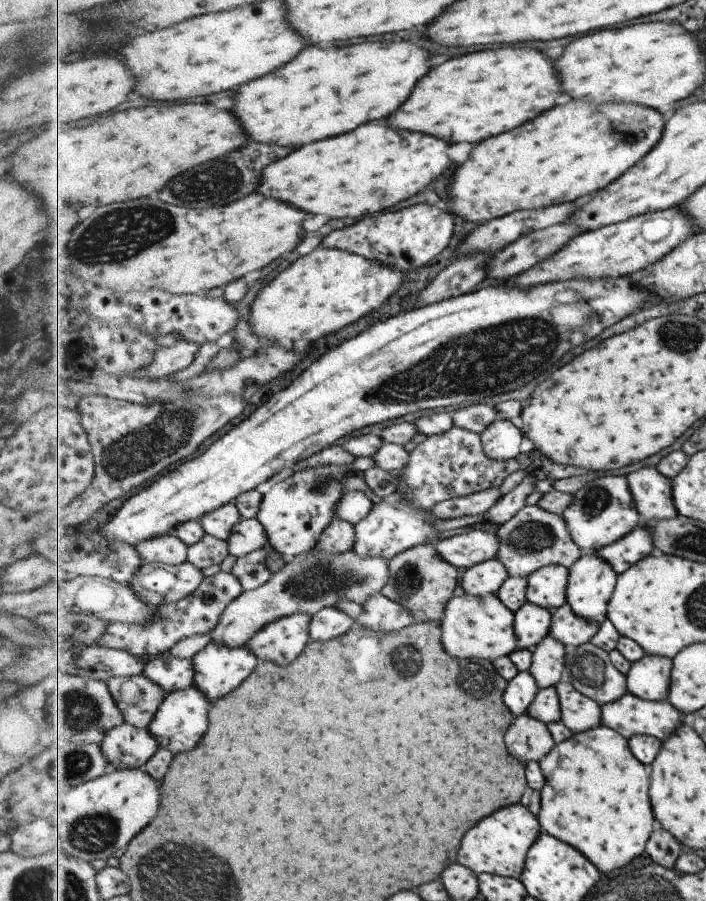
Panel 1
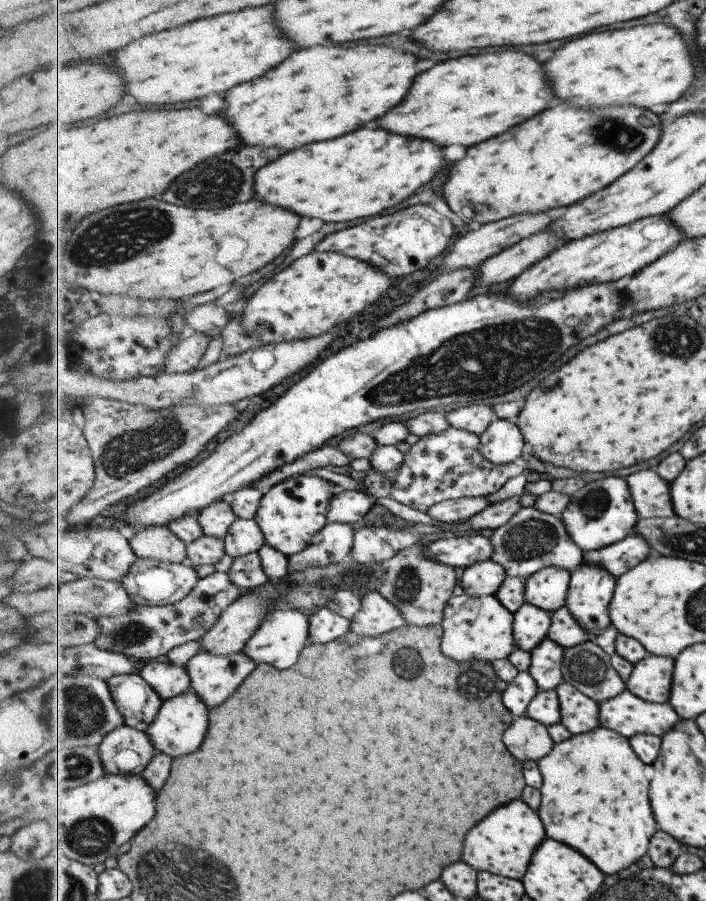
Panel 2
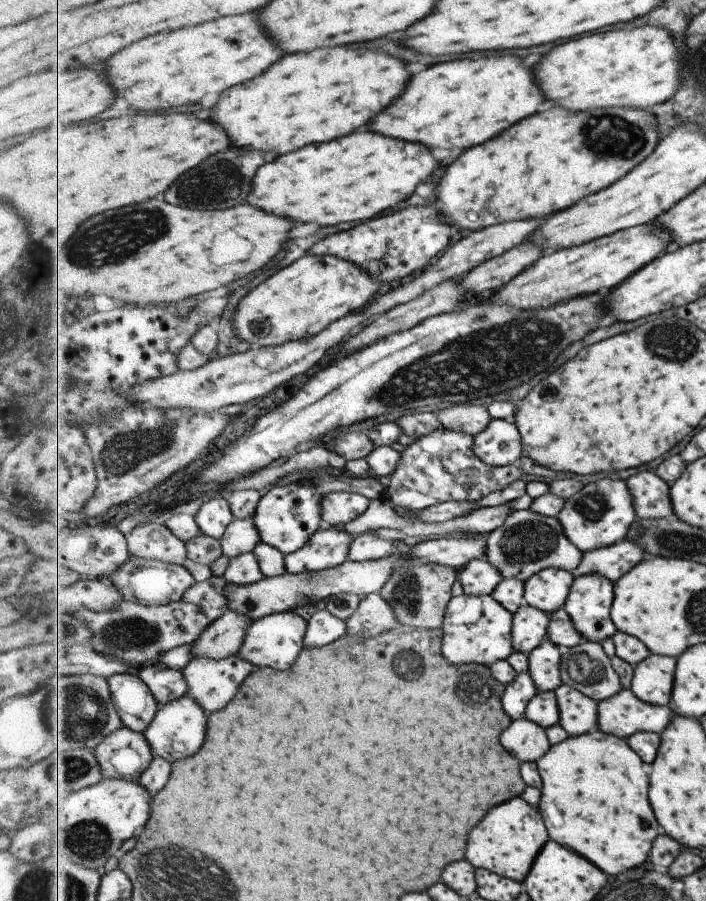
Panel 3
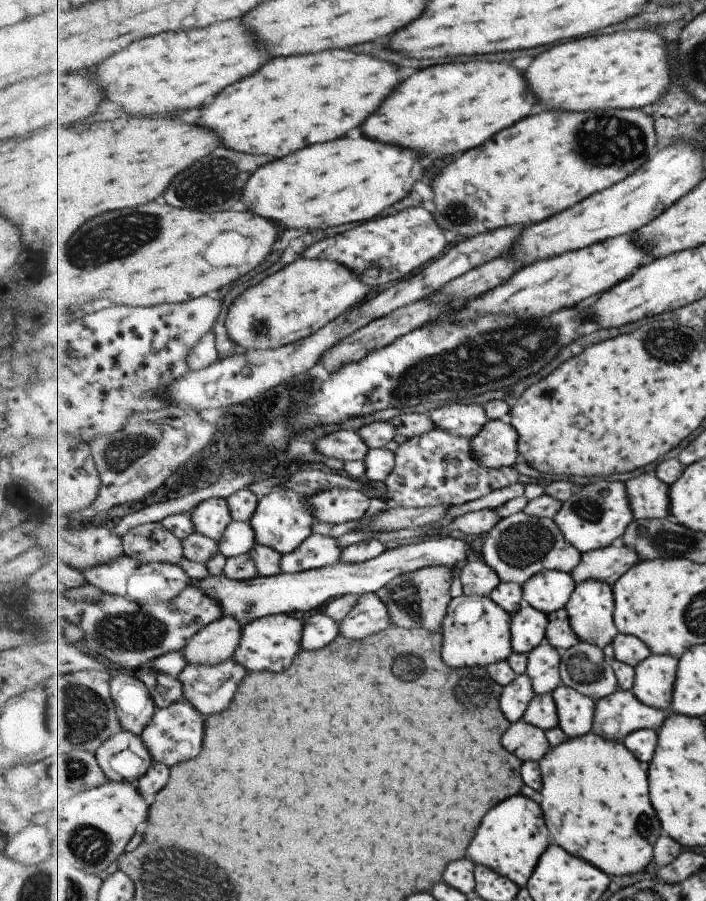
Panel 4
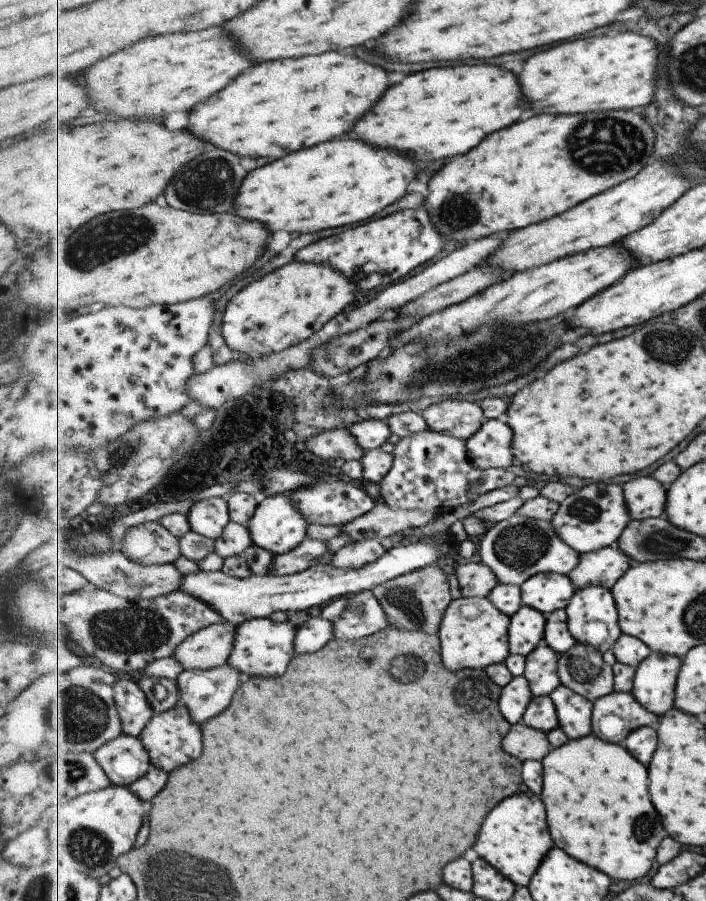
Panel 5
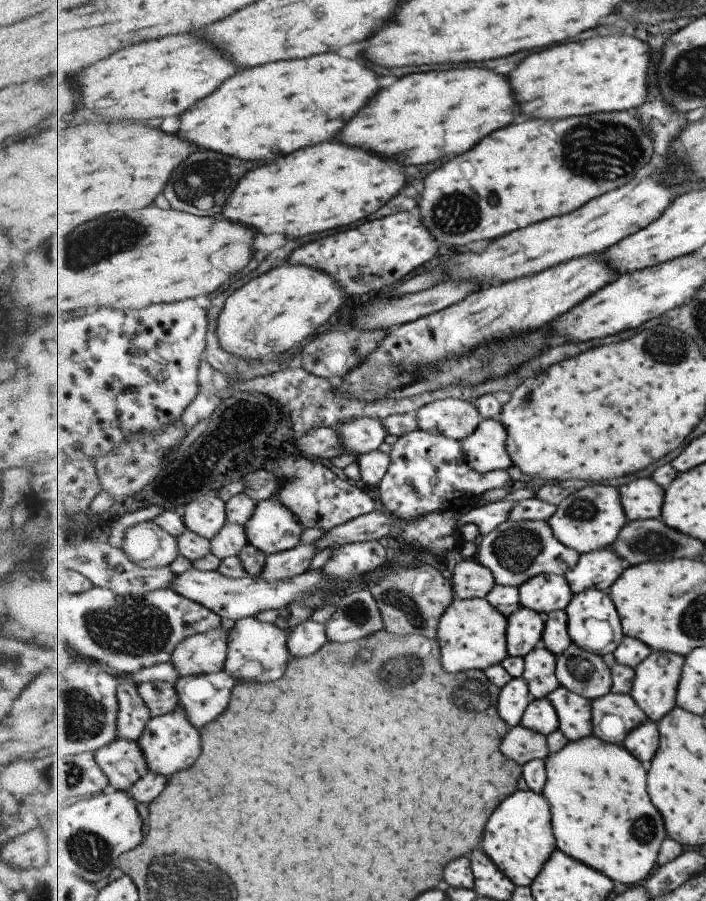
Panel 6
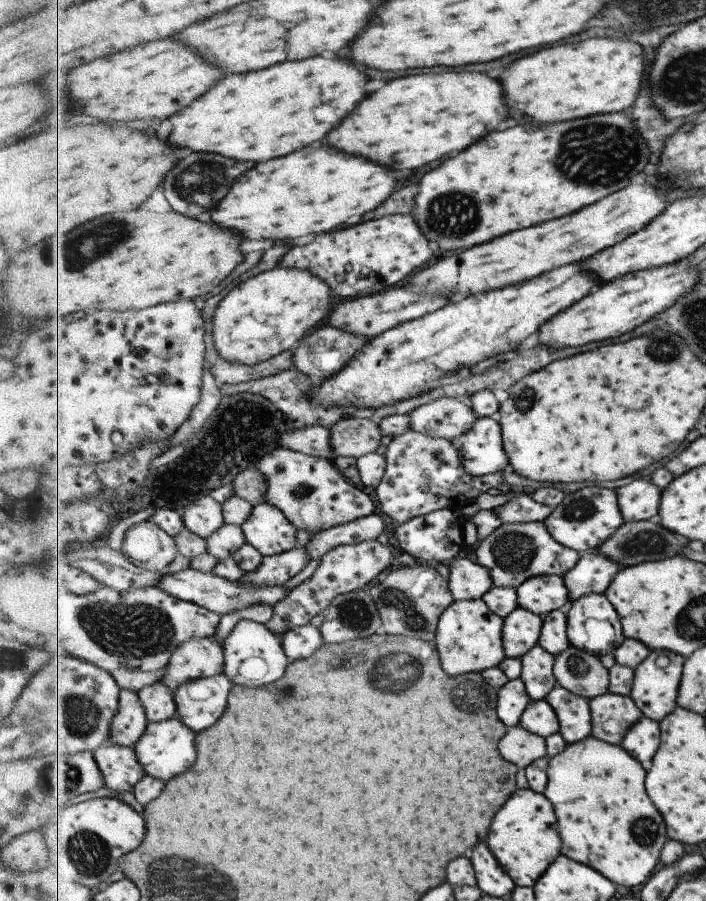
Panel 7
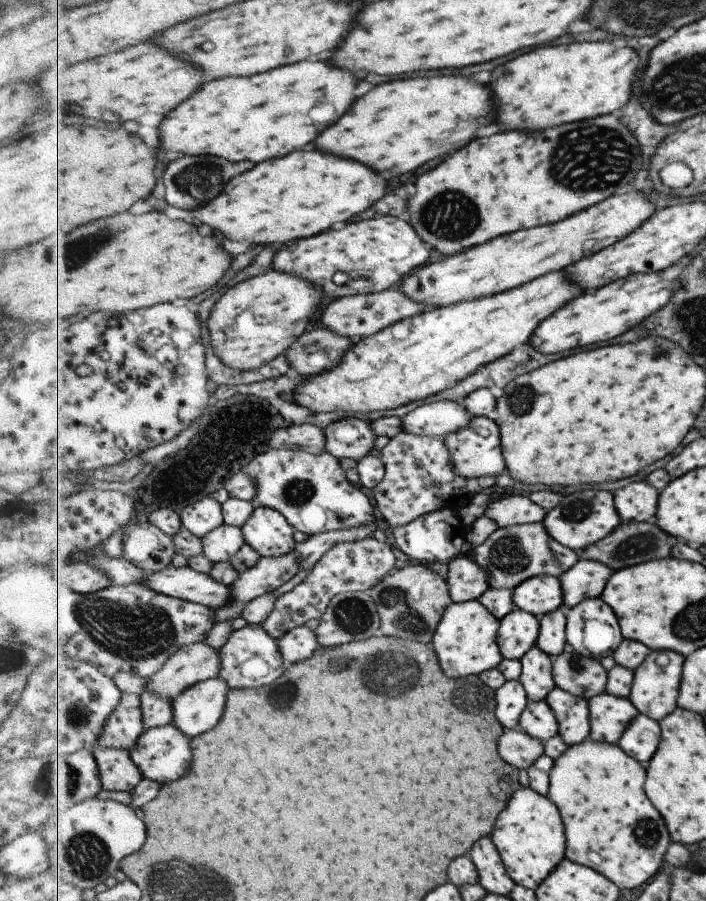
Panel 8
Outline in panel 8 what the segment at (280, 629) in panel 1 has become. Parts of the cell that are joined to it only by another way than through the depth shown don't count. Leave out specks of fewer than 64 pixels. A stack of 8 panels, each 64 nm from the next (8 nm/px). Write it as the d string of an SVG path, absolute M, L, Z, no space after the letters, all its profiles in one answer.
M246 624L243 628L230 634L228 641L220 649L221 674L220 678L227 680L233 688L261 688L273 684L277 678L286 674L288 661L285 660L278 640L275 640L267 630L259 624Z

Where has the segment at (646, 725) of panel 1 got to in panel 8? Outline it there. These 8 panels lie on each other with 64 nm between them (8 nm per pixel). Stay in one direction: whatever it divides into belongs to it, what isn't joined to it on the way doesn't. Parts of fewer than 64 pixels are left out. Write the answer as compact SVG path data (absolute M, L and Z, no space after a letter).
M603 693L590 700L590 714L592 721L591 739L620 745L623 734L640 713L630 698Z

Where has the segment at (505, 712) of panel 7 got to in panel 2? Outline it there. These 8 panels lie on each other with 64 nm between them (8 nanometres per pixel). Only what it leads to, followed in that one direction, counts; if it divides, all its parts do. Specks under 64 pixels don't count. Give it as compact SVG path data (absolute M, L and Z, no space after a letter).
M529 671L520 672L517 678L505 689L505 706L515 718L523 717L539 691L540 688L534 676Z

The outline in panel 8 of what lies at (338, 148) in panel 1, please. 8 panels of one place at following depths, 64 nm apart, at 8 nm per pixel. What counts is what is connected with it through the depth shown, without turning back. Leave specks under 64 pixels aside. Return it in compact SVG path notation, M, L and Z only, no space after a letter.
M299 150L285 158L273 160L273 170L269 160L241 176L235 176L227 184L223 194L219 194L205 206L198 206L197 210L193 210L193 216L199 218L203 224L209 224L213 230L221 232L229 240L247 240L251 244L287 244L321 234L335 227L335 224L341 226L354 220L354 216L365 212L379 198L383 198L385 186L387 182L365 164L317 150Z

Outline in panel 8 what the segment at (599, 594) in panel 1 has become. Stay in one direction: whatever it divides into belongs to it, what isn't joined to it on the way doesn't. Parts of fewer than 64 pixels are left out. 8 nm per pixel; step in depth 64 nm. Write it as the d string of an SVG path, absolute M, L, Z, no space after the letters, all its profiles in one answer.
M587 598L581 604L577 604L575 608L567 610L567 614L567 641L579 652L580 656L591 655L599 659L613 656L625 640L619 623L619 616L603 598Z

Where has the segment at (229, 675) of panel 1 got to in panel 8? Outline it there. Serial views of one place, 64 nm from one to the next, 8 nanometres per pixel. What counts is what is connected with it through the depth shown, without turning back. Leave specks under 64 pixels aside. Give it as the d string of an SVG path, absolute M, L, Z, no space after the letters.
M213 678L187 688L173 702L173 723L187 736L195 738L213 730L225 712L227 694L231 686L223 678Z

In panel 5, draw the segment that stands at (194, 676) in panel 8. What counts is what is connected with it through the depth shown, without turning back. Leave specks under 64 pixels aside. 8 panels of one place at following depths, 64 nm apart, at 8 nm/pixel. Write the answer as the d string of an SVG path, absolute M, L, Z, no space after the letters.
M224 620L188 636L174 657L185 671L209 670L228 664L237 637L237 625Z

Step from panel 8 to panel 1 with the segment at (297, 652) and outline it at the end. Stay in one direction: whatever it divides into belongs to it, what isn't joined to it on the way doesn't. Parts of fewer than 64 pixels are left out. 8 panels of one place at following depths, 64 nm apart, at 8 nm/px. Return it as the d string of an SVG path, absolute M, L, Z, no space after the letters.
M323 607L312 616L311 635L314 641L327 642L345 635L356 627L356 620L334 607Z

